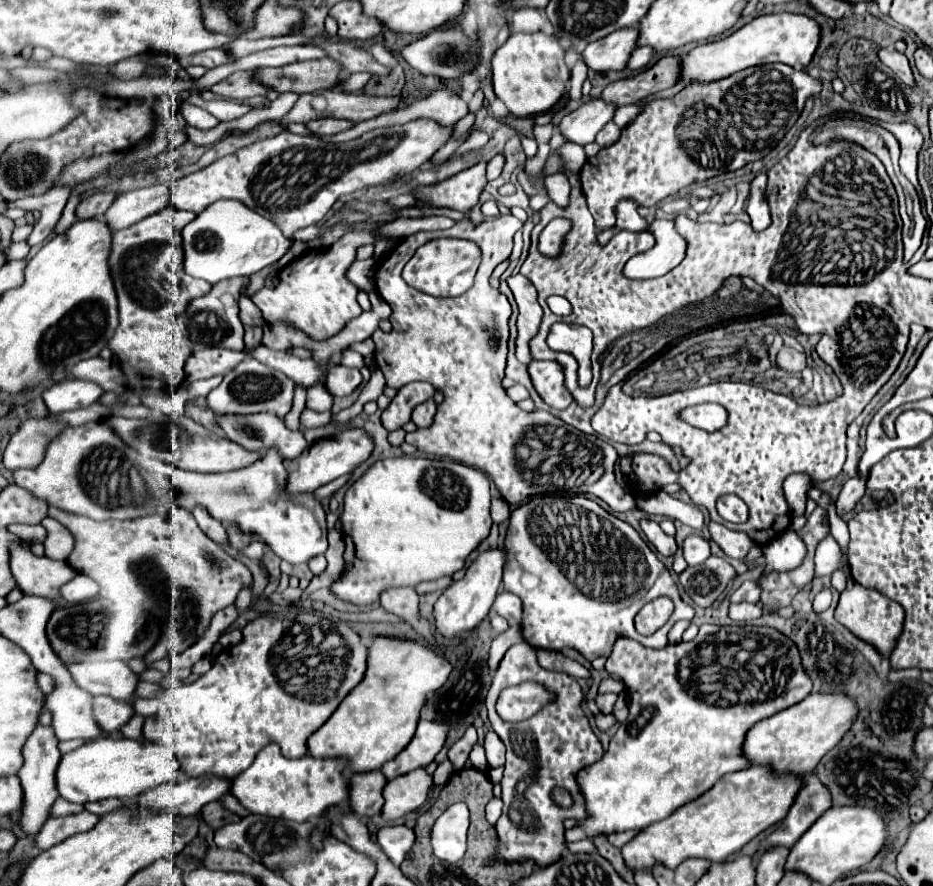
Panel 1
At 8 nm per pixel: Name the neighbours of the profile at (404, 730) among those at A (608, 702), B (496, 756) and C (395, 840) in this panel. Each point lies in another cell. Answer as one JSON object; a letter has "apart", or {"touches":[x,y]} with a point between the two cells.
{"A":"apart","B":"apart","C":"apart"}

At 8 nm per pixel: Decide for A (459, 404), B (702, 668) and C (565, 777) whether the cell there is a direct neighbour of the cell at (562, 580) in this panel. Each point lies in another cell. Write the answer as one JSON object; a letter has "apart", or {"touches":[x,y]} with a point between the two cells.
{"A":{"touches":[528,499]},"B":{"touches":[637,642]},"C":{"touches":[530,645]}}

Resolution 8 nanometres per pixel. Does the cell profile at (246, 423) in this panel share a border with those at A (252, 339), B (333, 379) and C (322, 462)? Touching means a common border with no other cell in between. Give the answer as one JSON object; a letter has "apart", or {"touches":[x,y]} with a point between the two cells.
{"A":"apart","B":"apart","C":{"touches":[299,453]}}

